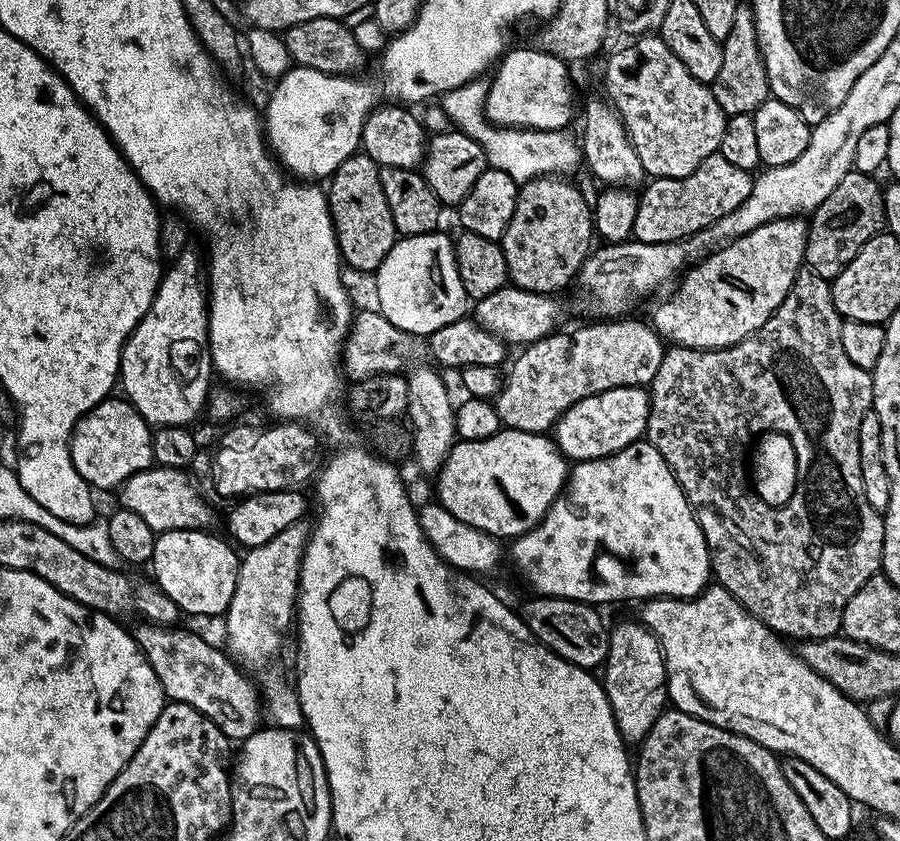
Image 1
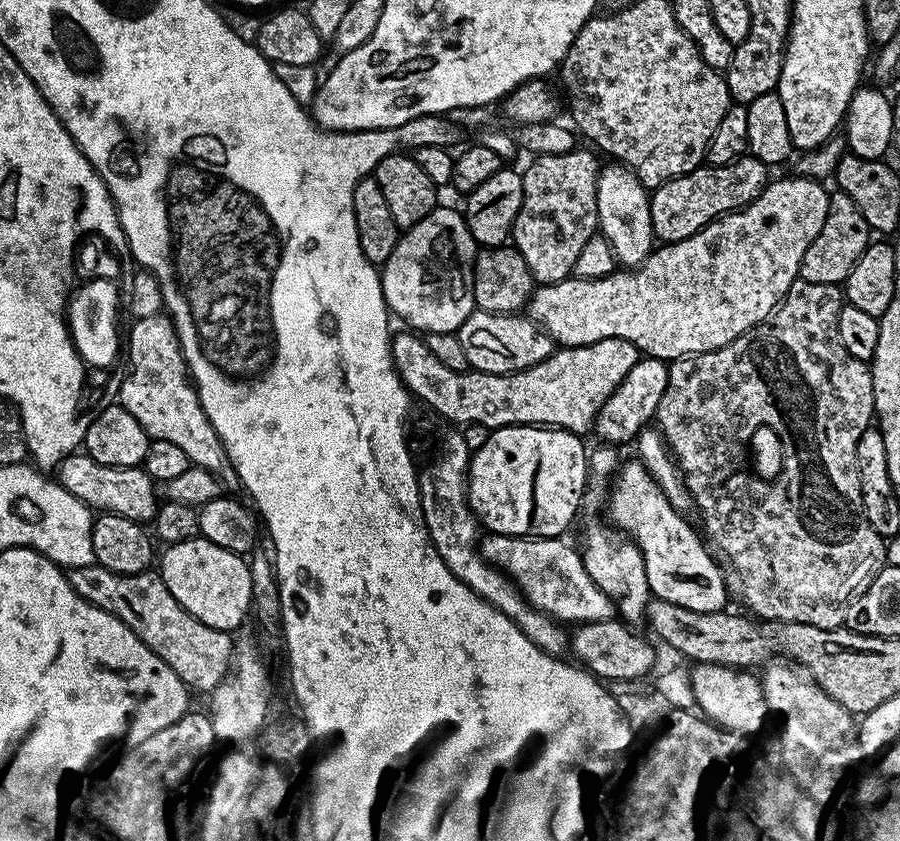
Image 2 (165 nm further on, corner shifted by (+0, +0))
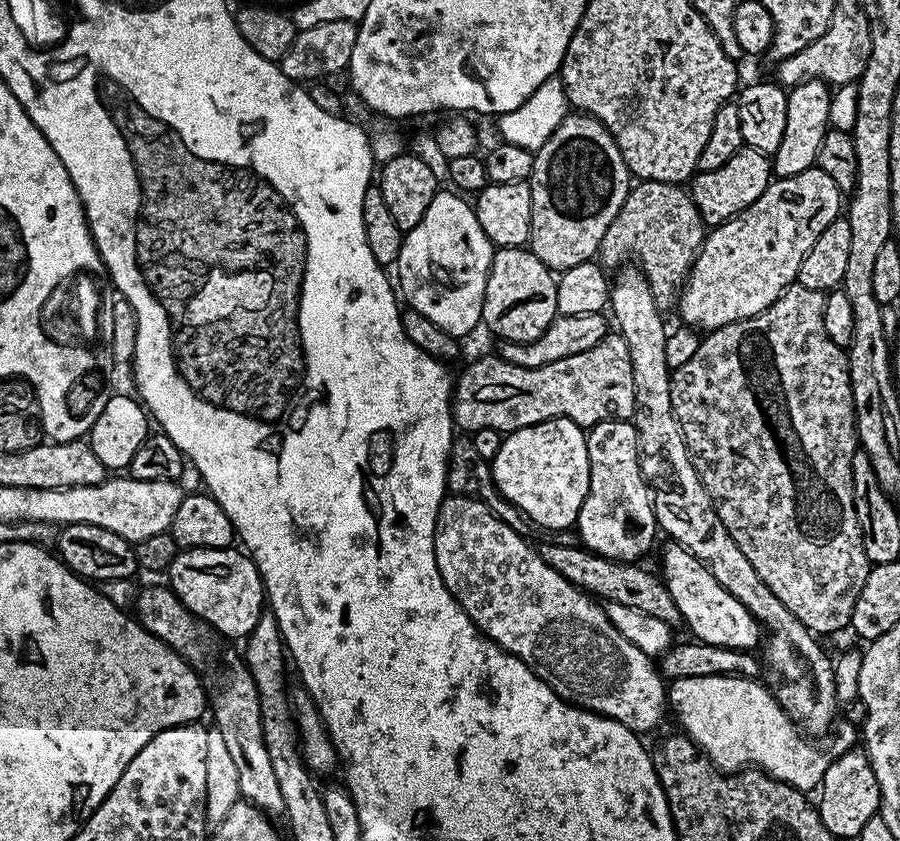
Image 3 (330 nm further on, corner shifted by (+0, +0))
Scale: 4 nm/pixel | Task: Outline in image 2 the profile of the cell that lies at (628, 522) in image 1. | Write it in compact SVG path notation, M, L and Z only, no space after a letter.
M625 459L619 465L611 481L606 496L607 519L636 543L644 555L646 578L650 582L653 597L699 612L725 611L728 588L724 585L719 566L712 561L713 553L704 549L705 541L701 535L698 532L696 534L674 506L670 506L666 494L662 494L658 482L654 482L646 466L639 459L631 459Z

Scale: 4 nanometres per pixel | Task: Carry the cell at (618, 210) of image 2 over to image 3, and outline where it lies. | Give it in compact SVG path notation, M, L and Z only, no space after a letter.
M621 267L615 273L617 276L611 277L610 316L615 327L616 324L620 327L617 328L618 335L626 342L626 346L630 350L630 366L634 370L634 402L636 403L634 423L640 443L640 469L644 475L644 481L648 484L648 491L652 494L652 509L656 515L659 531L663 535L665 532L669 541L682 545L690 554L694 554L694 558L703 562L706 570L710 570L710 574L714 574L714 578L718 578L718 582L726 590L730 590L730 594L734 594L734 598L738 598L738 602L742 602L742 606L746 606L746 610L750 610L754 619L760 621L763 631L766 633L766 639L762 644L762 664L766 669L766 676L768 672L766 684L772 695L776 697L780 707L784 709L788 719L801 733L807 734L809 737L817 738L816 736L824 736L827 732L829 735L830 729L837 719L835 716L836 707L838 707L833 657L828 657L824 653L823 646L816 641L819 639L813 632L806 626L802 626L802 622L798 622L798 618L794 618L794 614L790 614L790 610L786 610L786 606L782 606L782 602L778 602L778 598L770 590L770 586L766 586L766 582L762 582L762 578L758 578L754 566L750 566L749 560L746 559L746 554L742 554L742 550L738 550L738 542L734 542L734 538L730 538L726 526L722 526L722 518L718 518L710 494L702 486L700 475L697 474L696 467L692 464L692 454L688 451L680 423L674 414L674 406L670 402L672 372L666 362L666 342L670 335L669 329L664 329L664 320L660 317L663 316L662 310L656 305L656 299L650 290L650 282L644 277L643 271L639 267L628 267Z

